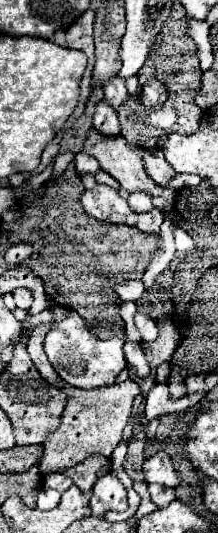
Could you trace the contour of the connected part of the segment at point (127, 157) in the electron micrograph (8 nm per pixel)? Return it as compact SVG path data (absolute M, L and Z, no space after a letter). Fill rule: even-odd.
M91 128L89 138L83 144L83 152L97 158L101 170L111 174L129 194L137 190L147 190L151 196L163 196L175 202L175 190L165 190L157 186L143 168L143 150L135 152L135 146L125 142L123 136L99 136L95 128Z

